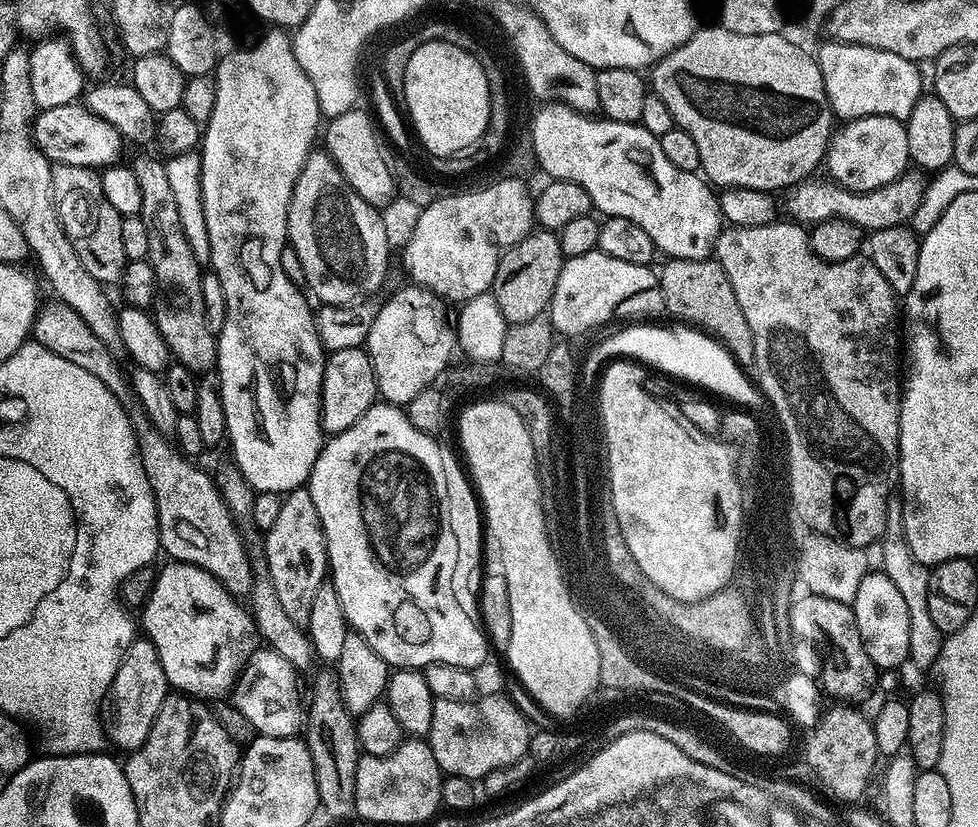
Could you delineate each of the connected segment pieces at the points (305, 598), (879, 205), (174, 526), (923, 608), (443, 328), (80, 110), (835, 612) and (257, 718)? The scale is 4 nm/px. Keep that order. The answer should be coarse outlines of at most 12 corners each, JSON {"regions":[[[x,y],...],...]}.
{"regions":[[[307,487],[264,536],[274,594],[298,625],[325,583],[328,547]],[[916,170],[873,192],[831,178],[787,193],[801,226],[845,220],[868,234],[911,221],[926,180]],[[68,304],[35,343],[127,411],[160,547],[236,598],[254,571],[215,479],[152,424],[119,359]],[[899,489],[887,495],[881,569],[910,615],[912,666],[939,661],[928,608],[931,571],[905,538]],[[400,288],[366,341],[381,401],[433,387],[457,347],[445,301]],[[73,102],[31,127],[52,164],[93,170],[121,159],[114,126]],[[800,594],[793,634],[823,654],[819,683],[856,702],[878,675],[851,604]],[[260,646],[230,693],[261,736],[302,728],[298,673]]]}

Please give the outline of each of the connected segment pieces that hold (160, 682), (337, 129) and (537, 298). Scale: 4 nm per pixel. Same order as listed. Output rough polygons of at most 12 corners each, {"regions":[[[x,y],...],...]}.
{"regions":[[[133,638],[100,707],[107,743],[137,752],[169,694],[158,650]],[[360,106],[331,117],[322,148],[380,210],[397,193],[377,121]],[[533,230],[500,253],[490,293],[509,325],[547,313],[565,259]]]}

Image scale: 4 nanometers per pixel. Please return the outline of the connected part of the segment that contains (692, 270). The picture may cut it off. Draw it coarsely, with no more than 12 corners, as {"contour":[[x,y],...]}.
{"contour":[[715,258],[658,272],[667,315],[720,341],[741,366],[754,334]]}

